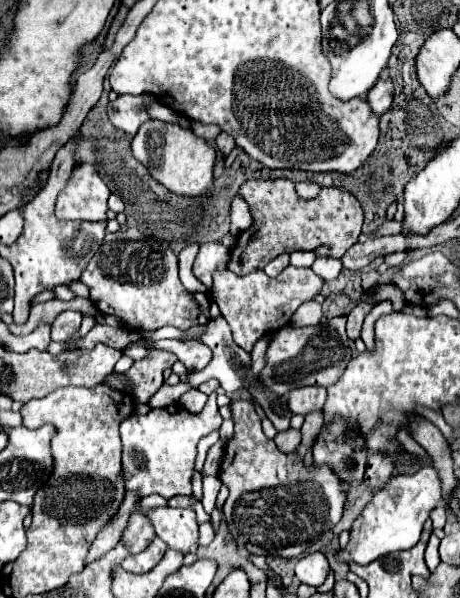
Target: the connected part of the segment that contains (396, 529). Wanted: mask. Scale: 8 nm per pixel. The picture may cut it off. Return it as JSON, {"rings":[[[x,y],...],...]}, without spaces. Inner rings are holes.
{"rings":[[[423,467],[411,475],[395,475],[387,481],[387,485],[375,493],[375,497],[367,503],[361,515],[351,525],[351,537],[345,547],[335,551],[339,563],[359,563],[369,565],[381,555],[411,549],[417,545],[425,519],[431,509],[441,503],[441,481],[433,467]]]}

